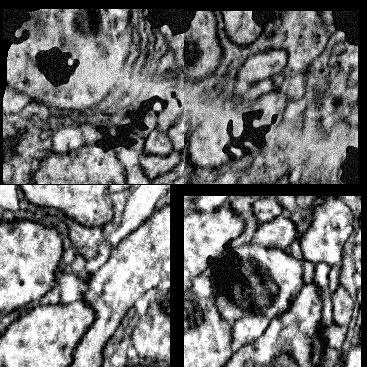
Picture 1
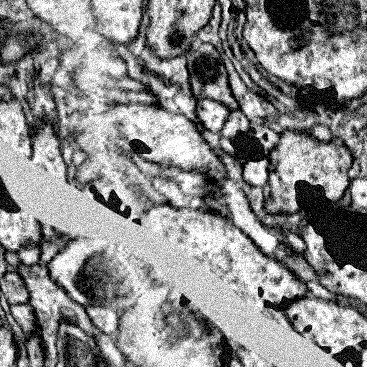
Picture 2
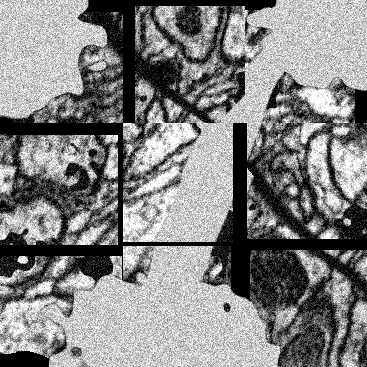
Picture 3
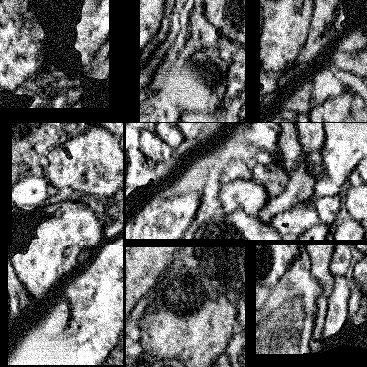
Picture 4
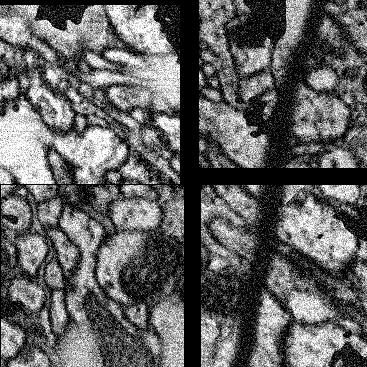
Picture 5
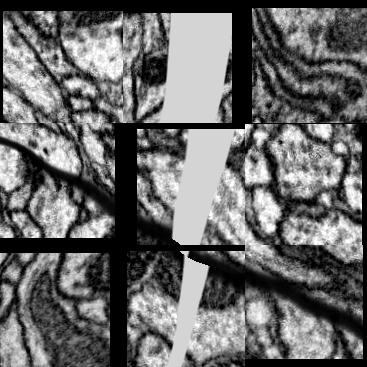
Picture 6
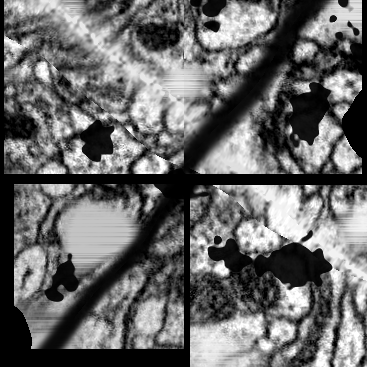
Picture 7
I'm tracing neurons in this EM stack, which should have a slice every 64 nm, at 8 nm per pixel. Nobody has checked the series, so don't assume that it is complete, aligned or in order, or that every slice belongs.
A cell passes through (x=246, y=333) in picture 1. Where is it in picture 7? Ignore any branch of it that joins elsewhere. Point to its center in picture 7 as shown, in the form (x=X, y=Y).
(x=281, y=331)

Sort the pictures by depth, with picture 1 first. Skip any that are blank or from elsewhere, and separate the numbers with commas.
1, 2, 3, 4, 5, 6, 7

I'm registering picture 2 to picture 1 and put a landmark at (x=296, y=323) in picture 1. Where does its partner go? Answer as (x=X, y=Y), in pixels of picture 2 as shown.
(x=61, y=307)

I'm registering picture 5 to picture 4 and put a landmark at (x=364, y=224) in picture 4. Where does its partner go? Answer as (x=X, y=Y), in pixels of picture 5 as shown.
(x=15, y=232)

